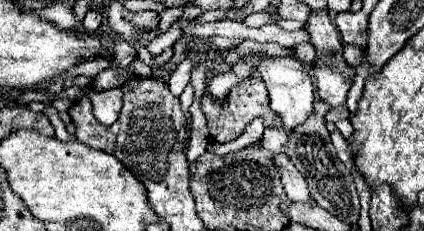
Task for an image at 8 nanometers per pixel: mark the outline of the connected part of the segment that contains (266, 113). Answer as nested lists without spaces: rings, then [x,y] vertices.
[[[258,74],[252,76],[252,78],[242,80],[236,88],[232,88],[230,94],[228,94],[228,102],[218,102],[218,100],[214,100],[210,94],[204,94],[204,96],[202,96],[202,110],[204,110],[204,116],[206,116],[206,120],[208,120],[208,130],[210,130],[212,140],[214,140],[214,142],[220,142],[220,144],[236,140],[236,138],[244,132],[244,128],[246,128],[254,118],[262,118],[262,122],[264,122],[266,128],[284,128],[280,116],[276,116],[276,114],[270,110],[268,102],[270,102],[270,100],[268,100],[266,86],[260,82]]]

